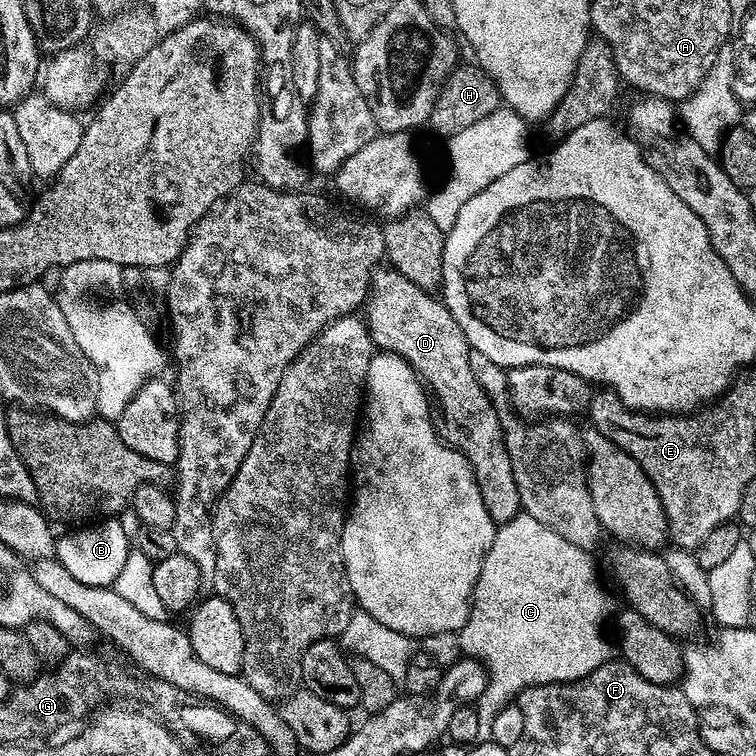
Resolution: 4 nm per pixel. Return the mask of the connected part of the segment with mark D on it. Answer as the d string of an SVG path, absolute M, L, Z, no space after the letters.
M377 267L370 276L370 295L366 300L368 333L373 345L379 351L392 352L403 358L426 385L435 403L436 400L440 403L440 416L438 412L440 438L449 448L455 448L468 459L468 465L474 474L474 482L478 482L478 494L482 494L482 506L486 506L486 514L490 514L491 520L499 526L512 521L522 512L518 482L514 482L514 466L508 453L510 444L508 440L504 441L504 428L500 425L500 416L496 413L495 406L492 405L493 397L478 384L473 371L470 370L467 358L470 345L462 326L458 326L454 314L450 314L443 299L436 297L435 300L432 296L435 295L431 291L414 286L410 278L398 274L395 268Z

